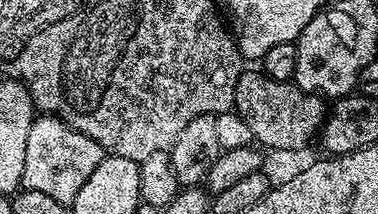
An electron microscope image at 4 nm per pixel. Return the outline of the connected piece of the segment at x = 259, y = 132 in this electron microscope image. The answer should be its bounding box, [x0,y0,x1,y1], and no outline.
[234,70,325,151]

